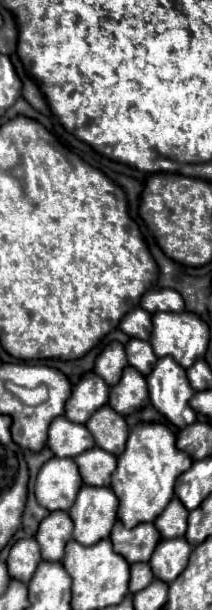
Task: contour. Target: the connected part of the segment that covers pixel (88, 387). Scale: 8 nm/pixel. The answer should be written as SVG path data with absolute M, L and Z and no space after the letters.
M86 372L72 388L72 396L66 402L64 416L72 422L84 424L98 408L108 402L108 384L94 372Z

